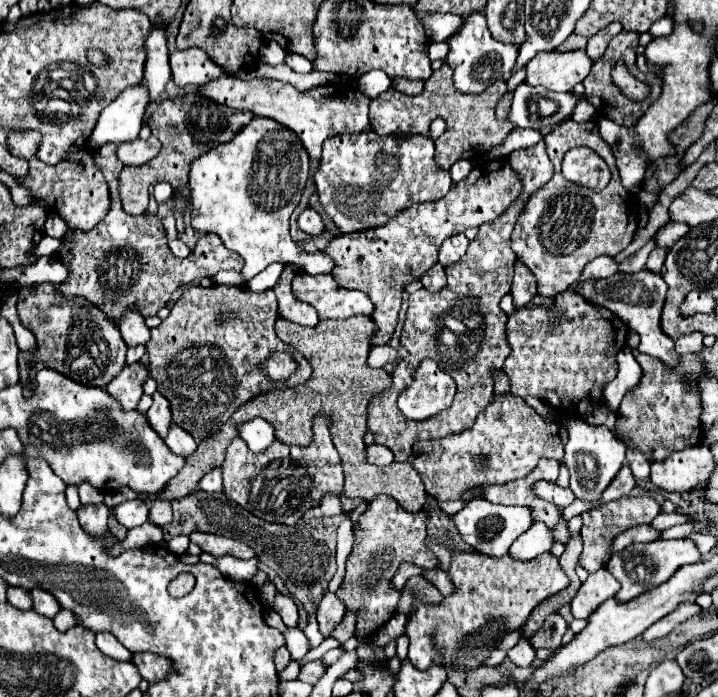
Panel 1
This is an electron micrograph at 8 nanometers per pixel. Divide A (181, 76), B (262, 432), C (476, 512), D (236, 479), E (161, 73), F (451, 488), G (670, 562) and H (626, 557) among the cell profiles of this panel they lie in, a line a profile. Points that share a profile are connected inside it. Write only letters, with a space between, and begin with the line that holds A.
A
B
C
D
E
F
G H

